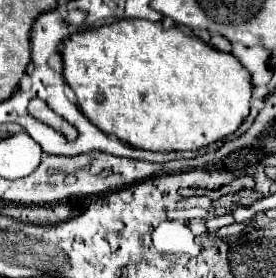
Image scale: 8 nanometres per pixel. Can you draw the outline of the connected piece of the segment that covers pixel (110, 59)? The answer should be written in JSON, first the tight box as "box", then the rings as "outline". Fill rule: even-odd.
{"box":[61,19,251,151],"outline":[[[119,19],[113,23],[105,23],[97,29],[87,29],[83,33],[75,33],[67,39],[63,39],[63,49],[61,49],[61,57],[63,57],[63,77],[67,81],[67,85],[73,89],[73,93],[77,95],[77,105],[81,109],[81,113],[95,125],[99,127],[103,133],[115,135],[117,139],[121,139],[127,145],[135,145],[139,149],[149,149],[149,151],[195,151],[203,145],[209,145],[213,141],[219,141],[231,133],[235,133],[239,129],[239,125],[243,123],[243,119],[249,115],[249,99],[251,99],[251,75],[249,71],[241,65],[241,61],[237,57],[233,57],[231,53],[221,53],[217,49],[213,49],[211,45],[207,45],[205,41],[185,35],[179,27],[163,27],[163,23],[153,23],[147,19]],[[103,95],[103,101],[97,101],[97,97]]]}

